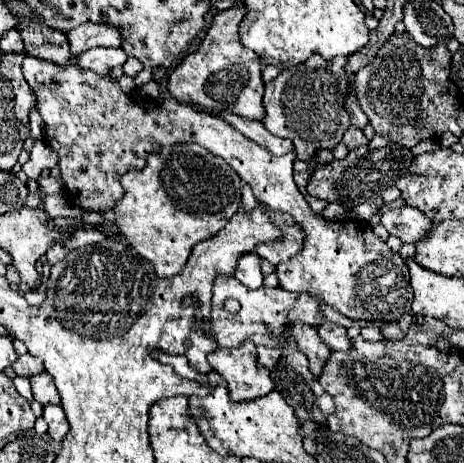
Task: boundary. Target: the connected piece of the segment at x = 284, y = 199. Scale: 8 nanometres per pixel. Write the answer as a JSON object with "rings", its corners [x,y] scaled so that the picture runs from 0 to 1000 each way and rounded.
{"rings":[[[54,121],[50,164],[80,207],[80,238],[88,255],[97,259],[97,302],[127,337],[131,384],[140,389],[140,423],[149,428],[153,441],[179,454],[209,454],[209,458],[244,454],[248,441],[265,423],[265,402],[256,393],[261,376],[269,376],[274,367],[308,367],[317,337],[347,324],[351,315],[373,315],[386,307],[416,307],[416,311],[438,315],[455,333],[476,337],[515,376],[515,384],[541,402],[550,428],[563,441],[580,445],[584,454],[619,458],[636,471],[636,484],[653,501],[653,540],[640,553],[631,553],[623,566],[597,575],[593,592],[610,626],[683,635],[683,644],[692,644],[700,657],[722,665],[752,691],[856,695],[869,678],[886,674],[890,626],[881,613],[881,583],[873,579],[864,549],[851,549],[825,518],[817,518],[795,497],[791,479],[718,479],[718,475],[700,475],[692,462],[679,462],[631,389],[631,350],[640,341],[636,328],[623,328],[597,341],[571,320],[528,298],[515,281],[494,272],[494,263],[459,246],[429,242],[420,229],[390,225],[373,212],[338,216],[338,220],[308,216],[308,212],[300,216],[282,199],[265,199],[256,177],[239,168],[239,156],[213,164],[157,134],[149,134],[149,143],[123,143],[71,121]]]}

